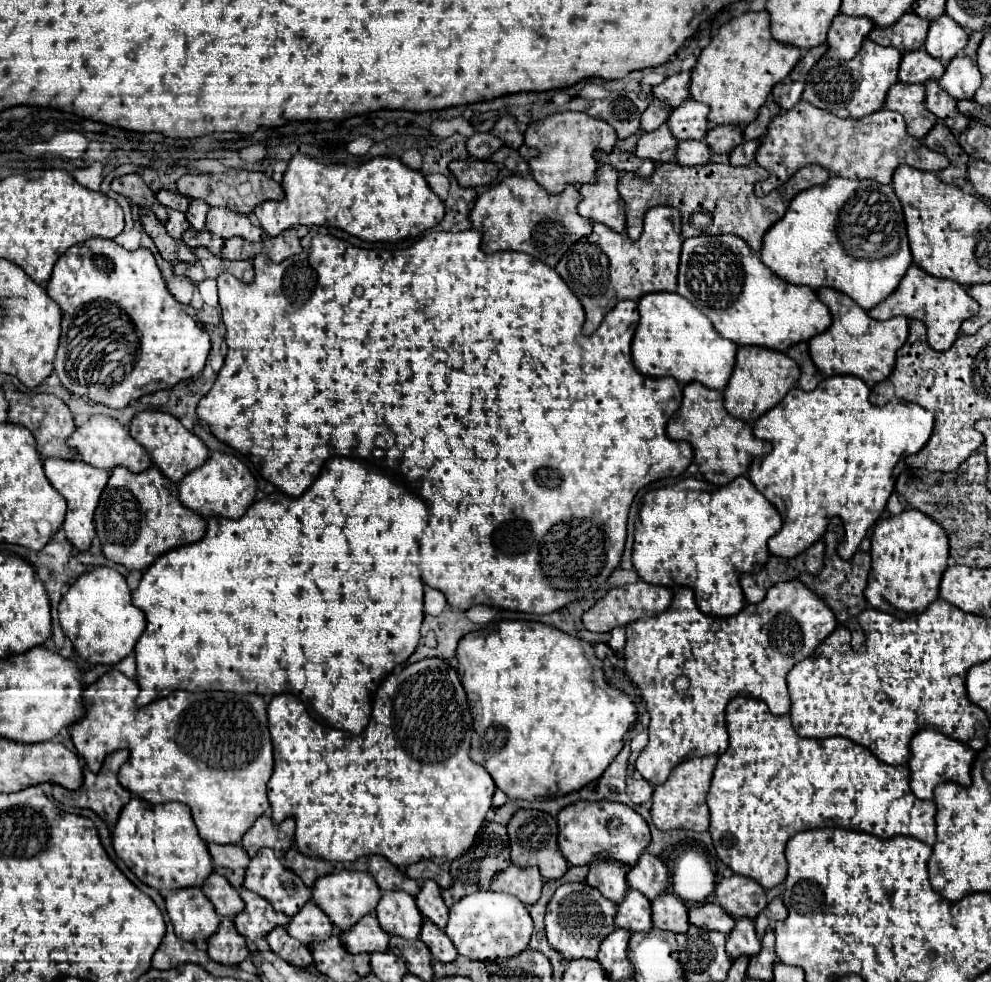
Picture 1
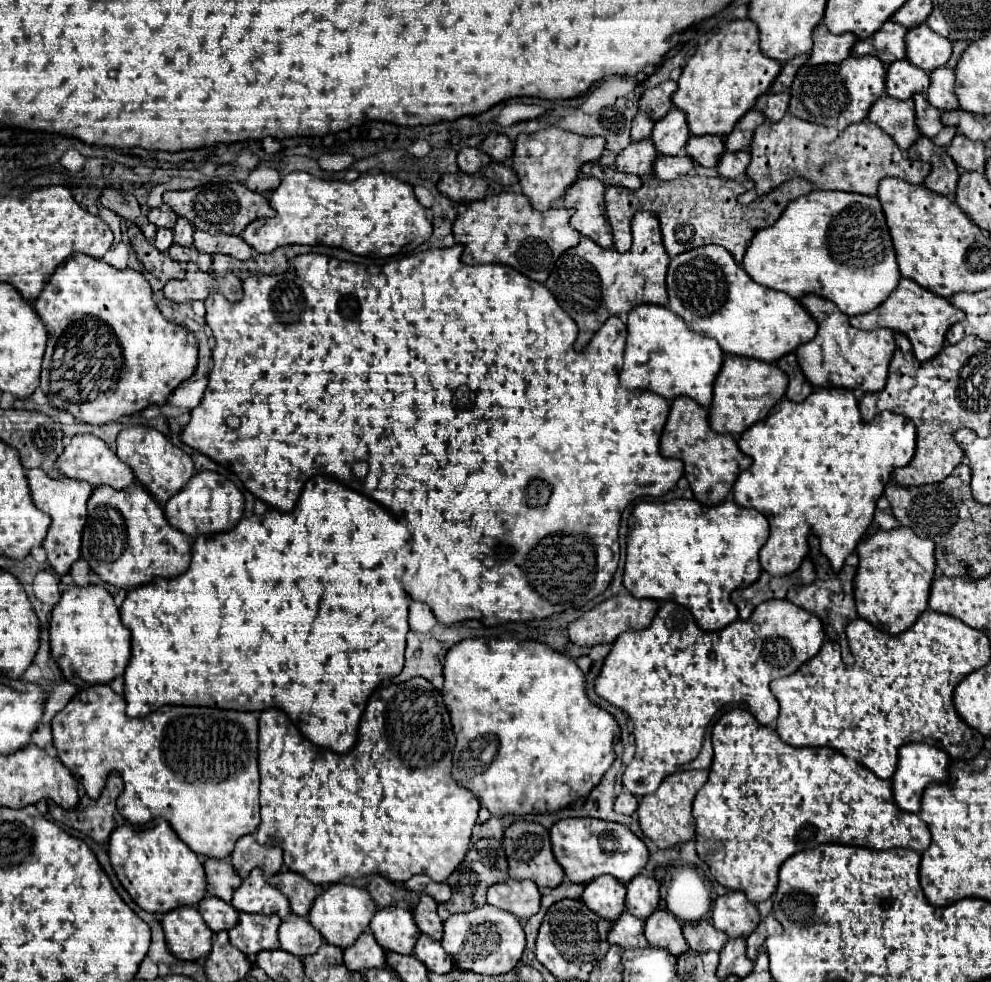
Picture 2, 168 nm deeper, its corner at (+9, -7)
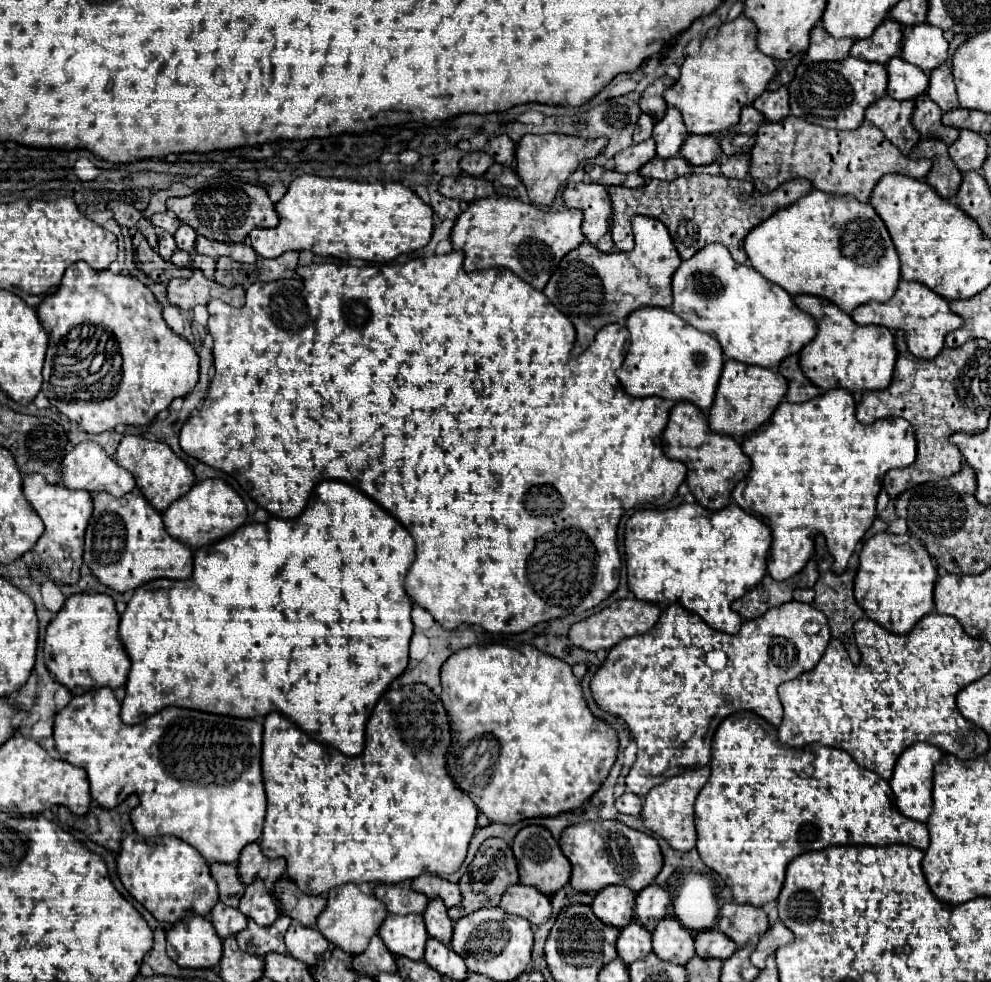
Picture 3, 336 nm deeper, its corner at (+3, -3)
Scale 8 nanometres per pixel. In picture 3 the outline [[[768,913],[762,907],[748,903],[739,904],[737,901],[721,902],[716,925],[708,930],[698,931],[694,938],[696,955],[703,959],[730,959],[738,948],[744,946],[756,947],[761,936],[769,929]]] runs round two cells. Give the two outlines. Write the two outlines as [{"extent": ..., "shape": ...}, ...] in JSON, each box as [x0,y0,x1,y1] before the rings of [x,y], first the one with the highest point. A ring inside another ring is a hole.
[{"extent":[715,900,770,948],"shape":[[[726,900],[721,902],[715,927],[729,936],[738,948],[754,948],[770,927],[767,914],[762,907]]]},{"extent":[694,927,738,959],"shape":[[[712,927],[708,930],[698,931],[694,938],[696,955],[703,959],[730,959],[738,946],[733,943],[729,936]]]}]

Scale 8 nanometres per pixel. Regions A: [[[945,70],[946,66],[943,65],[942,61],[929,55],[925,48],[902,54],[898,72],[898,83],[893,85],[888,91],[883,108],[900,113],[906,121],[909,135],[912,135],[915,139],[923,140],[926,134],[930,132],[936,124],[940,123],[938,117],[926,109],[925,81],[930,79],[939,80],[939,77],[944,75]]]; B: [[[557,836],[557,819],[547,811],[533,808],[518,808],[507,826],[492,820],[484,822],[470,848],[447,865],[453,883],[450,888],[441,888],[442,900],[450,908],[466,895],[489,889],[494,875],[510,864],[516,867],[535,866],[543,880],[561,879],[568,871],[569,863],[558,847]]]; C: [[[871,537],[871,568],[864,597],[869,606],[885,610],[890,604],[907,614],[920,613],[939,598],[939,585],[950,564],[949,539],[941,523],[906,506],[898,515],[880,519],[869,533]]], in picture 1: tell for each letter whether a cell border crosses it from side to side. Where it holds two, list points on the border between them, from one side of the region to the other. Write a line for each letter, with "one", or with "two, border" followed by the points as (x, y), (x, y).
A: two, border (898, 80), (906, 83), (924, 84)
B: two, border (507, 826), (509, 859), (511, 863)
C: one

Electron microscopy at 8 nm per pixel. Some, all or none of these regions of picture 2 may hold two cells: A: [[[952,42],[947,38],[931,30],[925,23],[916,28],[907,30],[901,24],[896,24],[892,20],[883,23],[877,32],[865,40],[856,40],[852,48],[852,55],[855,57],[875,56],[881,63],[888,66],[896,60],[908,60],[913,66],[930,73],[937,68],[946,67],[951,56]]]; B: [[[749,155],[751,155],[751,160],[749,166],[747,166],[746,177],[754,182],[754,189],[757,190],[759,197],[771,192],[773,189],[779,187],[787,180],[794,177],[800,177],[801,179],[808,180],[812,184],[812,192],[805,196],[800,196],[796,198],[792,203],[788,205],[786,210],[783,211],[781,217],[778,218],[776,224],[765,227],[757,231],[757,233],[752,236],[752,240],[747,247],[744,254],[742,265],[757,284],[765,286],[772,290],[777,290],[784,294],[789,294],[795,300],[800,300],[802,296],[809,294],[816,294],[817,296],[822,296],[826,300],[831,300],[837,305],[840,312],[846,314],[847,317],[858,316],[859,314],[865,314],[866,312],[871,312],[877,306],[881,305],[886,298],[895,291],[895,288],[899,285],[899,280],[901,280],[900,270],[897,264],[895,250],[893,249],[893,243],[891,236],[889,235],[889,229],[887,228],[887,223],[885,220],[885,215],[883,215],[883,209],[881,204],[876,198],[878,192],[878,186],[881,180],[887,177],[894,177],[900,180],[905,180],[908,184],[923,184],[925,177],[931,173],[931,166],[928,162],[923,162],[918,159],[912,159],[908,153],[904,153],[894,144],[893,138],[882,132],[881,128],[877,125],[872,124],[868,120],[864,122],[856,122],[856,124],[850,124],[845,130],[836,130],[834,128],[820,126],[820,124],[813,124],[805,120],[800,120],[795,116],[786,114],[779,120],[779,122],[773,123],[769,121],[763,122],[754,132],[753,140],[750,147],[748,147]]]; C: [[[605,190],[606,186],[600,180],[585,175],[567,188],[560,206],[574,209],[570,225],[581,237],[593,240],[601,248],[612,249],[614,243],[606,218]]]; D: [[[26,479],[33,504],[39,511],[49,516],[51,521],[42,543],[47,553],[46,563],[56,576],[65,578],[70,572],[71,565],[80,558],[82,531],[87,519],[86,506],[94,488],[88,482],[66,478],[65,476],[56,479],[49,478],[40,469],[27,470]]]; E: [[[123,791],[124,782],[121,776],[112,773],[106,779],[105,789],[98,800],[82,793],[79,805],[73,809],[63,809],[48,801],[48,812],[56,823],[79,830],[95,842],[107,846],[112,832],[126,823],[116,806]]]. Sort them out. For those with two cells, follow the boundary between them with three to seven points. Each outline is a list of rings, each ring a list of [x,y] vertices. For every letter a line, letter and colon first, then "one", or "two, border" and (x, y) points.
A: two, border (908, 30), (904, 34), (906, 58)
B: two, border (813, 188), (850, 191), (875, 197)
C: one
D: one
E: one

